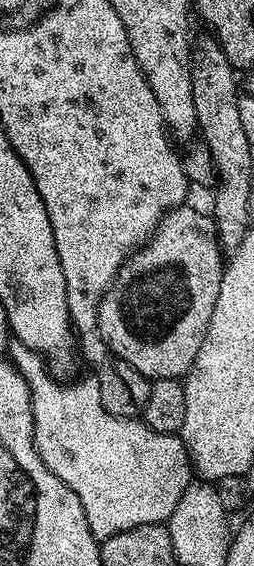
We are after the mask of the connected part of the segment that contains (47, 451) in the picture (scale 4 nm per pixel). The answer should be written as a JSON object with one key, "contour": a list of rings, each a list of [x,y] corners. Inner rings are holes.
{"contour":[[[33,362],[37,363],[20,364],[19,367],[21,376],[29,383],[29,392],[33,402],[33,443],[37,447],[37,452],[43,461],[43,465],[47,465],[47,469],[51,473],[55,473],[55,477],[59,477],[59,481],[63,481],[69,491],[75,493],[75,497],[79,497],[79,505],[83,505],[83,513],[87,517],[87,525],[91,529],[93,536],[100,541],[111,537],[115,533],[123,533],[123,529],[135,529],[135,525],[168,522],[171,513],[173,513],[179,502],[179,498],[183,495],[183,491],[193,480],[192,463],[189,460],[189,451],[185,447],[184,440],[178,434],[165,434],[152,430],[140,418],[120,418],[118,415],[107,413],[107,409],[103,409],[103,401],[99,397],[99,381],[96,374],[89,373],[89,375],[83,376],[82,379],[75,380],[74,383],[60,383],[57,380],[60,378],[51,373],[50,368],[44,362]]]}

